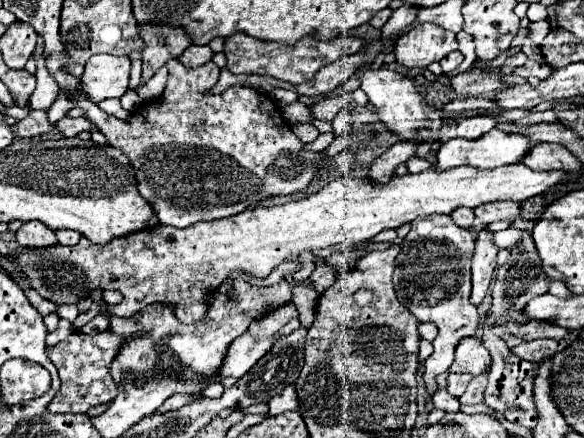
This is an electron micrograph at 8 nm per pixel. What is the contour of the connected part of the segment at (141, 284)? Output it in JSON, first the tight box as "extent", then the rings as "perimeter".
{"extent":[16,163,566,323],"perimeter":[[[522,163],[502,165],[498,169],[476,169],[476,167],[452,167],[448,171],[436,173],[426,169],[422,173],[408,173],[404,177],[392,177],[390,183],[382,187],[374,187],[366,177],[338,177],[328,183],[322,191],[284,205],[274,207],[258,207],[242,211],[234,217],[226,217],[220,221],[204,221],[194,223],[186,229],[176,229],[168,225],[148,227],[136,231],[126,237],[112,239],[106,245],[94,245],[86,237],[80,239],[78,245],[64,247],[52,245],[44,249],[24,249],[16,255],[20,271],[28,275],[32,287],[40,293],[40,297],[54,303],[76,303],[82,297],[88,297],[94,289],[118,289],[124,295],[124,301],[116,305],[118,317],[132,317],[140,309],[152,303],[176,303],[176,317],[180,323],[196,323],[203,321],[207,312],[206,295],[214,293],[222,281],[228,279],[230,271],[240,269],[254,277],[268,277],[274,267],[278,267],[286,259],[298,257],[302,251],[330,247],[330,245],[354,245],[360,241],[370,241],[382,229],[396,229],[404,223],[414,221],[416,217],[426,217],[432,213],[450,213],[456,207],[478,207],[490,201],[526,201],[534,195],[540,195],[552,187],[556,187],[566,177],[564,171],[532,171]]]}

